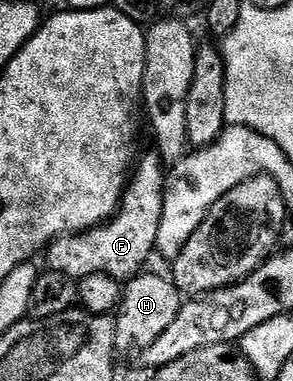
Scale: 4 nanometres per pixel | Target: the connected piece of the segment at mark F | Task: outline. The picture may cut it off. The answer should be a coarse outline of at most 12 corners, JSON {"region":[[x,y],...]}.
{"region":[[141,156],[117,211],[55,239],[51,272],[125,281],[156,251],[168,178]]}

